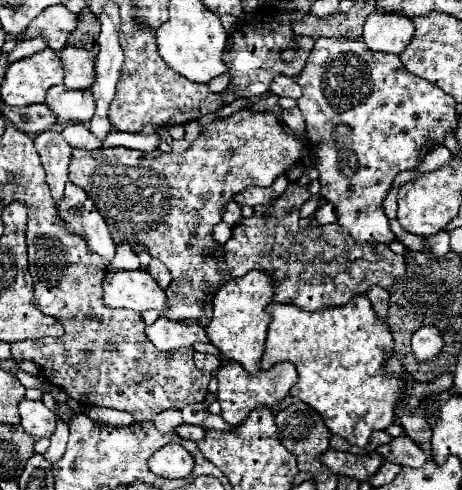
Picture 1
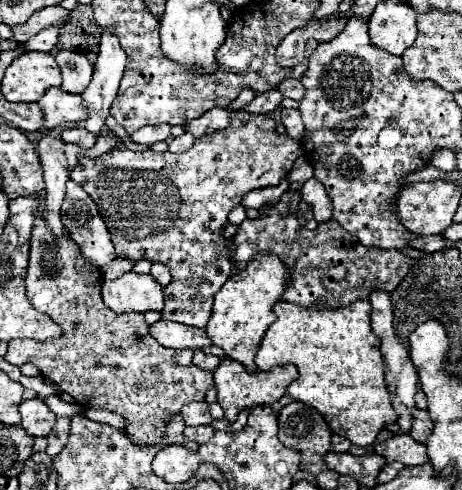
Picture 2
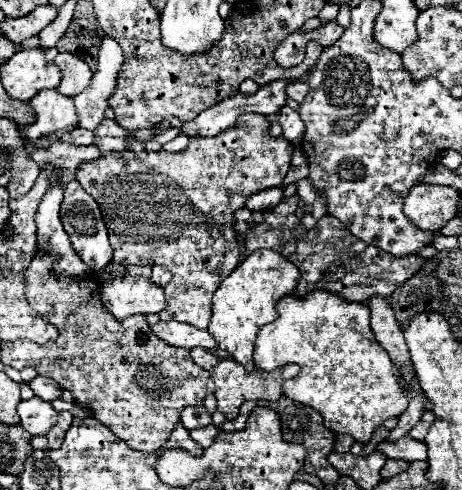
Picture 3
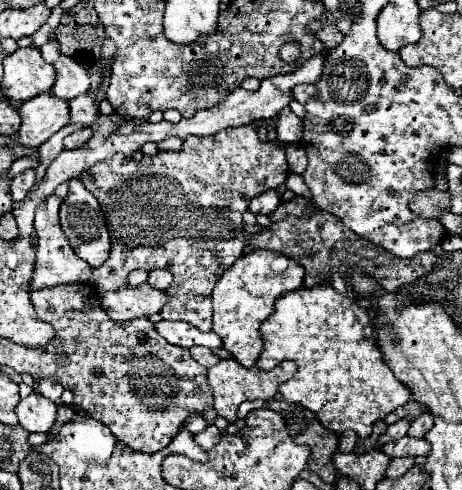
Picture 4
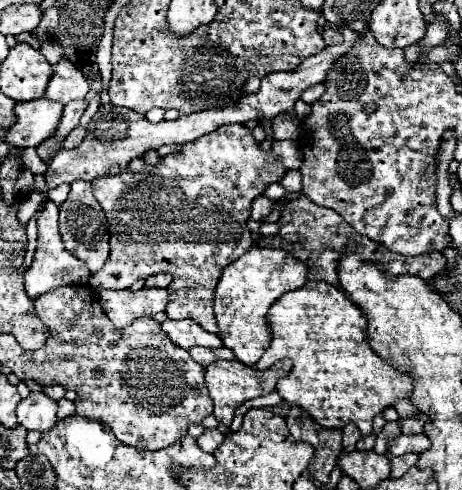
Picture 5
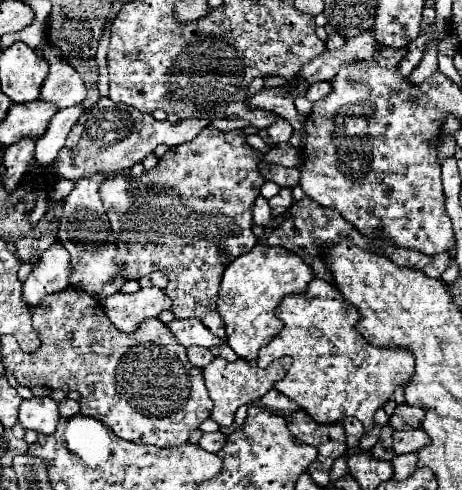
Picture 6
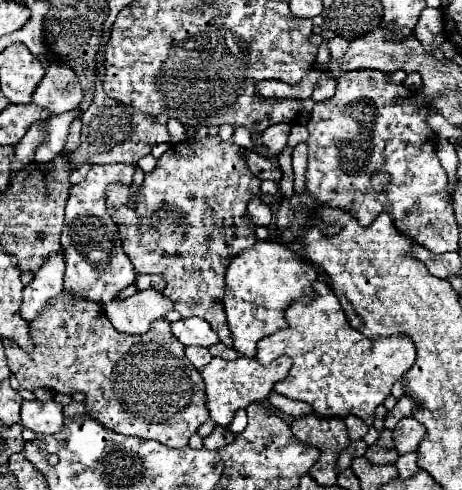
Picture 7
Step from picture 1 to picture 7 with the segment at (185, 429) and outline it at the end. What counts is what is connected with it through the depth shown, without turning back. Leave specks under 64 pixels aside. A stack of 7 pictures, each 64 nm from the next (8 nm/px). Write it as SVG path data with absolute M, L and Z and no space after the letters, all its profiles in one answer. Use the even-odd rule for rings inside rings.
M216 426L214 432L212 432L210 436L204 438L204 446L206 446L208 450L218 450L218 448L230 444L232 440L234 440L234 432L230 432L228 428L220 428L220 426Z

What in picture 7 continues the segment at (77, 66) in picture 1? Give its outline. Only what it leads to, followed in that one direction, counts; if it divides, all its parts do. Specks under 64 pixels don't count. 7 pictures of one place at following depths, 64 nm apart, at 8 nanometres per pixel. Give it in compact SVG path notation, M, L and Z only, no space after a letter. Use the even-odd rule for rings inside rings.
M50 64L46 76L32 94L32 104L48 110L52 116L78 108L82 100L82 86L76 74L66 64Z

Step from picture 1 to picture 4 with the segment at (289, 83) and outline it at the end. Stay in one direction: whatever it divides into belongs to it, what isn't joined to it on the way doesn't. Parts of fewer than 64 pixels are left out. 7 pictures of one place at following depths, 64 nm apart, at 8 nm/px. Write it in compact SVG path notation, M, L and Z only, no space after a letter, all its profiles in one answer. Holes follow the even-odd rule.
M302 84L302 86L296 86L296 88L292 90L292 94L294 94L294 98L296 98L300 104L306 104L306 102L316 94L316 88L314 88L312 84Z

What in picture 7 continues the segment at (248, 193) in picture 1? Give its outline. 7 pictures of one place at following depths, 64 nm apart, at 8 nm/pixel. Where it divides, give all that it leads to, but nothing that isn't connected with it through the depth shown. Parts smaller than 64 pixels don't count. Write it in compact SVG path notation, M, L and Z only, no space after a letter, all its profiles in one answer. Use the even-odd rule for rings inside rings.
M252 198L248 204L248 216L254 226L268 226L272 222L272 212L266 204L260 202L260 198Z

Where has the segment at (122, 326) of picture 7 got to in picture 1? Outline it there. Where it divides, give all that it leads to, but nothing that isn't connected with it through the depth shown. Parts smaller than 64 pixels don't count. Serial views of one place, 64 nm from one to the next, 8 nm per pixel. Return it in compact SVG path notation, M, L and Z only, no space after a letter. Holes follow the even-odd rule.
M124 270L104 278L104 304L108 304L108 308L130 308L138 314L150 308L164 312L166 296L150 274Z

